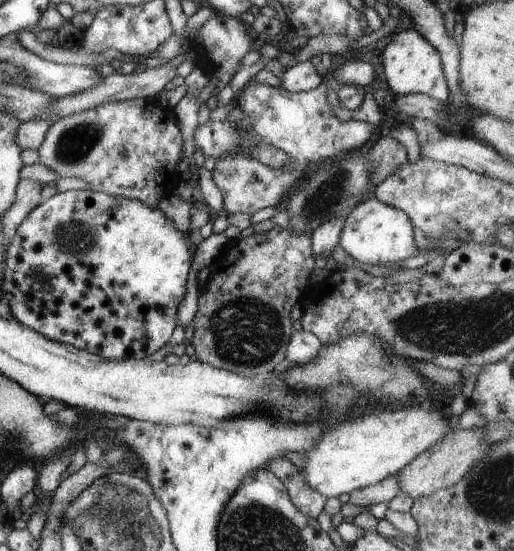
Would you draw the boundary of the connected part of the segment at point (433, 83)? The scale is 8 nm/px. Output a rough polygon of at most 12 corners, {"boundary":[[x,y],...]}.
{"boundary":[[405,25],[381,44],[393,95],[447,103],[441,54]]}

